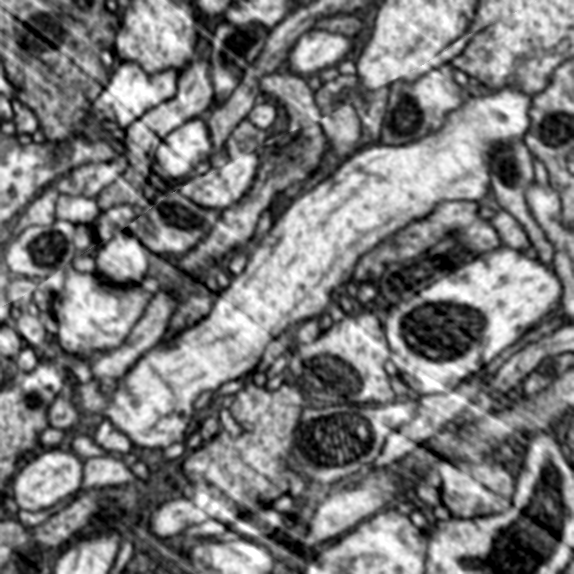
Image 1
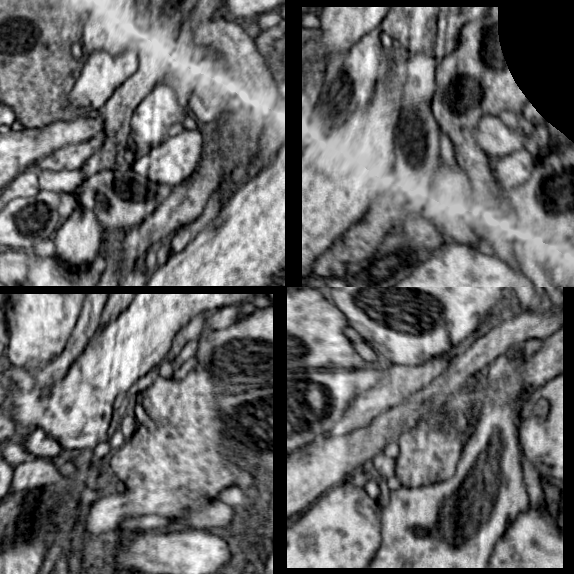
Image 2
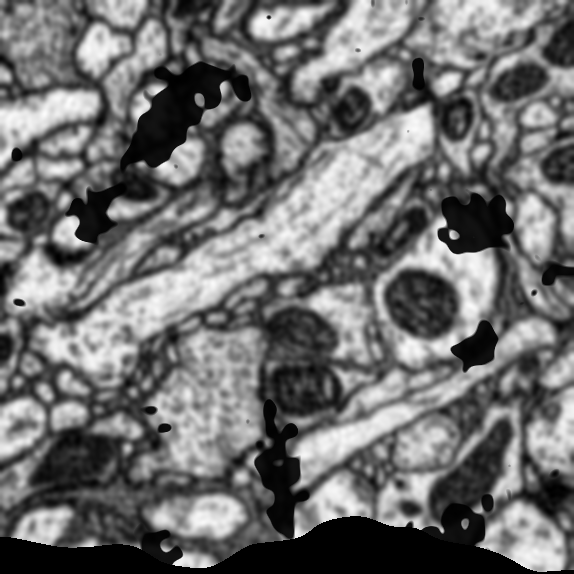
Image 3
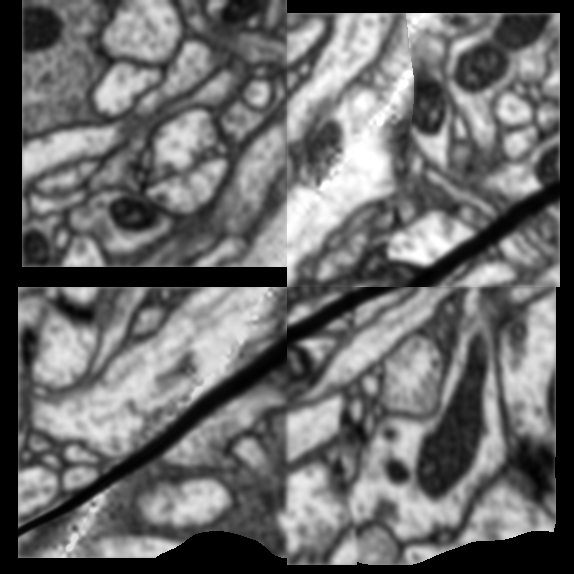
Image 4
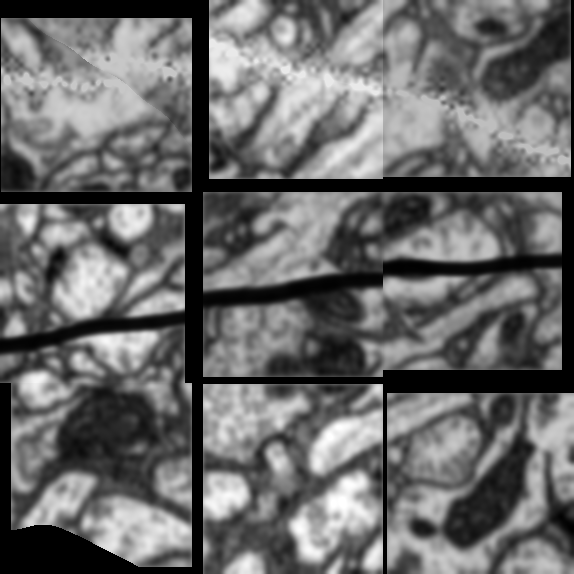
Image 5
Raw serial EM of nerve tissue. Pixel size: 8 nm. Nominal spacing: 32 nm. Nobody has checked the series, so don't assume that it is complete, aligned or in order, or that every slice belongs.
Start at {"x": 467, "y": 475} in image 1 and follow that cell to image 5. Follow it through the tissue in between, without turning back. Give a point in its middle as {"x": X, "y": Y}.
{"x": 444, "y": 454}

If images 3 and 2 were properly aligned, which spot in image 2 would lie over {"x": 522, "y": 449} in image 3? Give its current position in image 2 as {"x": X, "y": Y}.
{"x": 521, "y": 457}

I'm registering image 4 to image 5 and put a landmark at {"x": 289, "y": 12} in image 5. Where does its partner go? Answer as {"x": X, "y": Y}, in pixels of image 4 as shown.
{"x": 261, "y": 75}

